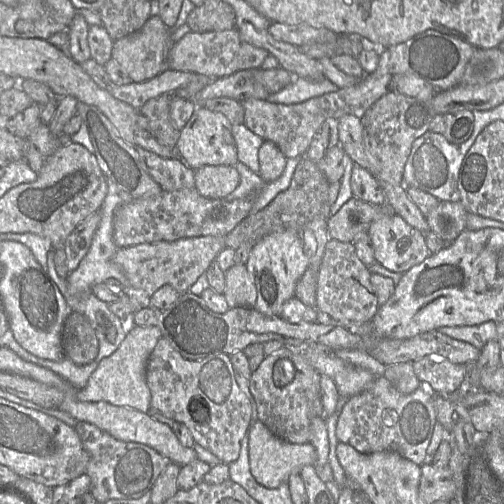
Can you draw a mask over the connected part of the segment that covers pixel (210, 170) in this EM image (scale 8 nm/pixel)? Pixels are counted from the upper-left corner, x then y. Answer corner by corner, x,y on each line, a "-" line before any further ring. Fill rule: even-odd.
204,165
195,170
195,188
204,197
224,199
240,182
234,166

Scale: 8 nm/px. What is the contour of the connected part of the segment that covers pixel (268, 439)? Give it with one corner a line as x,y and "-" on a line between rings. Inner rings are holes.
260,420
255,422
249,436
250,470
255,480
268,489
275,489
283,482
288,483
291,474
299,474
306,465
315,466
317,452
310,444
291,444
275,436

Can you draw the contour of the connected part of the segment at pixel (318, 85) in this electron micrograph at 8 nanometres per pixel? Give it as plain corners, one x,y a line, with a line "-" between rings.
296,77
293,82
276,93
270,93
267,101
278,104
297,104
310,98
337,91
339,88
328,78
310,81

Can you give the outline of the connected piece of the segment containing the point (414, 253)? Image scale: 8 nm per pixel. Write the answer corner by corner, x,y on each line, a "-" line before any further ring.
396,213
384,214
368,228
377,263
404,274
431,255
425,235

